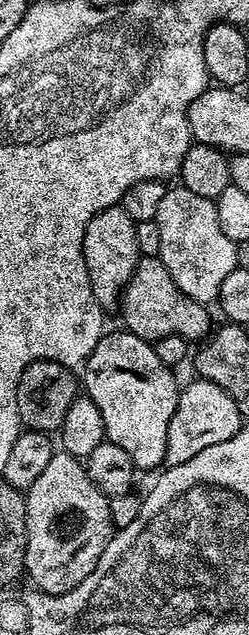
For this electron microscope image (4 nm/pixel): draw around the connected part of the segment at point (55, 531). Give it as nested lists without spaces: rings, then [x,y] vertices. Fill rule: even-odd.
[[[64,450],[54,451],[37,480],[26,489],[25,574],[40,593],[63,595],[93,572],[115,527],[107,495],[93,484],[86,465]]]

